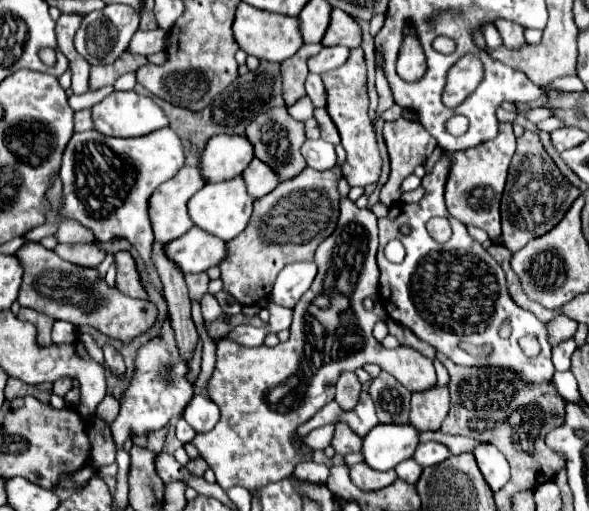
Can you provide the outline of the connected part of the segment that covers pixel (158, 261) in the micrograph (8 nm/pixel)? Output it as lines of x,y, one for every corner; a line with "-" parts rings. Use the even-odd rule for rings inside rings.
155,242
153,246
153,260
157,266
157,272
161,276
163,288
165,288
165,298
169,304
171,312
171,324
177,336
177,344
187,360
191,360
193,348
197,344
197,330
191,320
191,300
187,296
187,286
183,280
183,274
169,262
163,254
163,244

